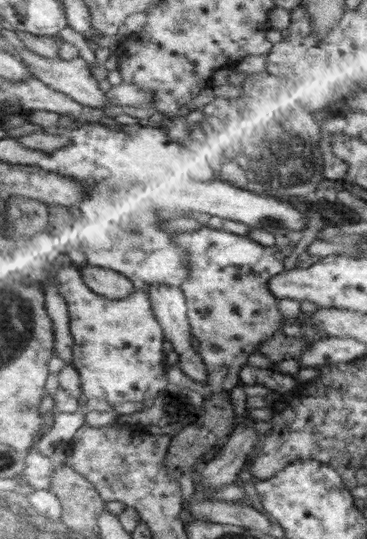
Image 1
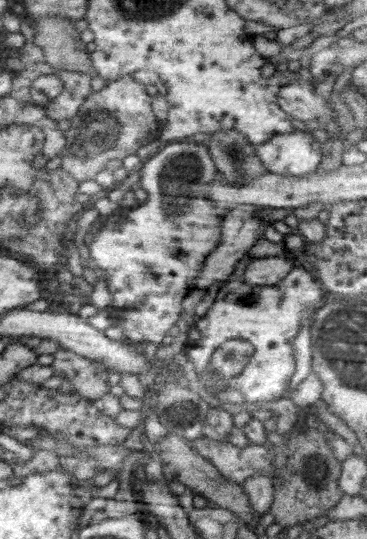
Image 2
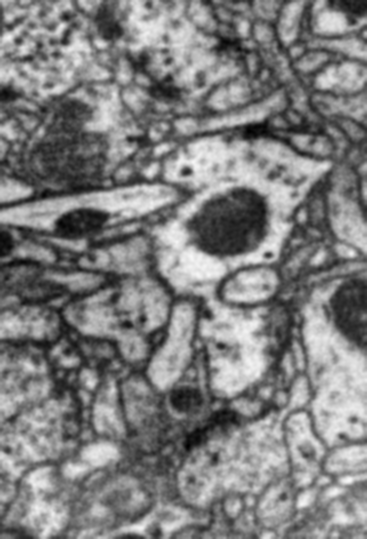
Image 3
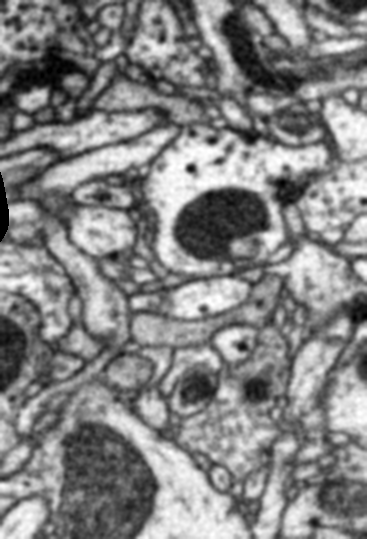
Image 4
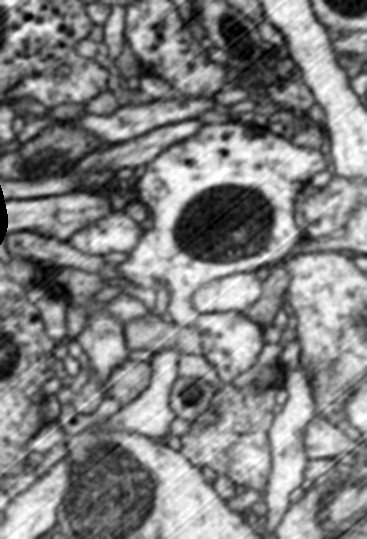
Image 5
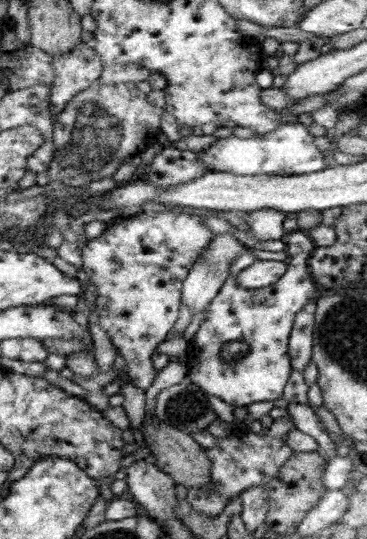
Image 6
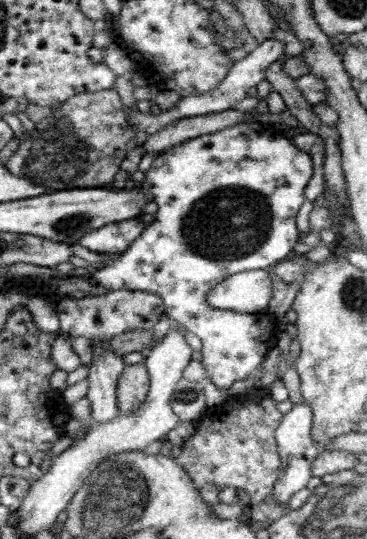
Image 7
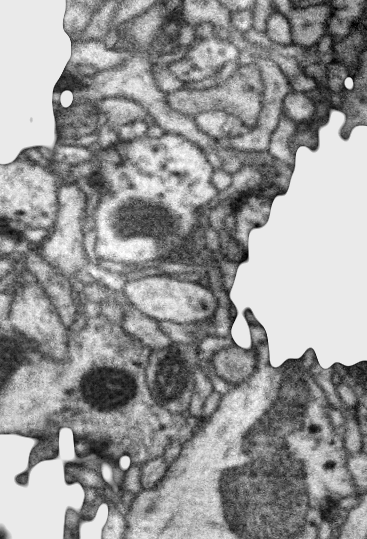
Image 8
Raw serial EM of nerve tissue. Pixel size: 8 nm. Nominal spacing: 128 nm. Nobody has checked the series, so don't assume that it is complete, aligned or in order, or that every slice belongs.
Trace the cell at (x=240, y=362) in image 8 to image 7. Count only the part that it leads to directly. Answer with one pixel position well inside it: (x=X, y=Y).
(x=134, y=382)

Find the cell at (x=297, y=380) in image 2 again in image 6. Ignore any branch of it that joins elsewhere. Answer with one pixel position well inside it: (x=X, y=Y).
(x=301, y=341)

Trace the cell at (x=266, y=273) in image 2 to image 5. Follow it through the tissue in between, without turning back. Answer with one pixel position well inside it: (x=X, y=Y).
(x=238, y=293)

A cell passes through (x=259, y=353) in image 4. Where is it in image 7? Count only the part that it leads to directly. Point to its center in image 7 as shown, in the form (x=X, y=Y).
(x=234, y=445)

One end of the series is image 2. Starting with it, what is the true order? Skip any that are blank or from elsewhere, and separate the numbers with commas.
2, 6, 1, 3, 7, 5, 4, 8

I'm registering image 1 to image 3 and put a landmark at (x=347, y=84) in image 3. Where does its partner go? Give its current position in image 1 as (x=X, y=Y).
(x=25, y=81)

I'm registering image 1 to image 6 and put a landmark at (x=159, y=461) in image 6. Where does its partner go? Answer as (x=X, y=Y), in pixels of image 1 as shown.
(x=201, y=464)

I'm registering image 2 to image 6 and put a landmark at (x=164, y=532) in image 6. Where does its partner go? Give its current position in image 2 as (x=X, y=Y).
(x=164, y=532)

